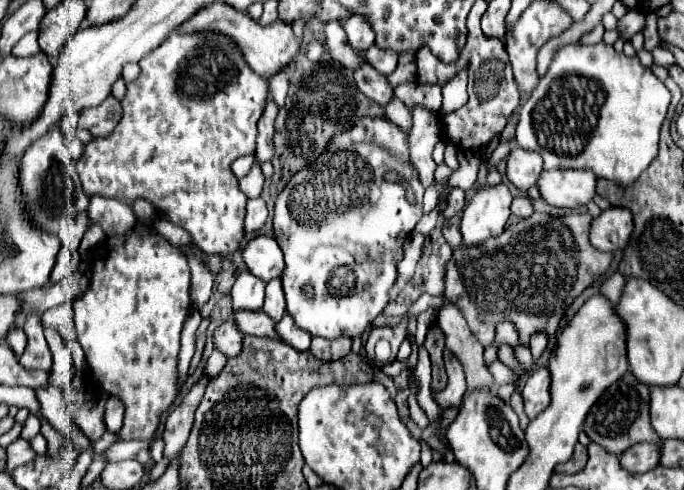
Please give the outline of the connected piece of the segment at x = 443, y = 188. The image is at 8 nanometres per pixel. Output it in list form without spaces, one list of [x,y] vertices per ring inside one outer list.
[[[414,106],[412,114],[414,114],[414,128],[410,130],[410,136],[408,136],[410,162],[416,166],[416,170],[420,174],[420,182],[422,182],[424,188],[432,186],[432,184],[438,186],[440,194],[444,196],[444,200],[440,200],[440,210],[444,210],[450,188],[448,188],[446,182],[442,182],[442,184],[434,182],[436,162],[432,160],[434,144],[442,138],[440,118],[438,118],[438,114],[434,110],[428,110],[424,106]]]

